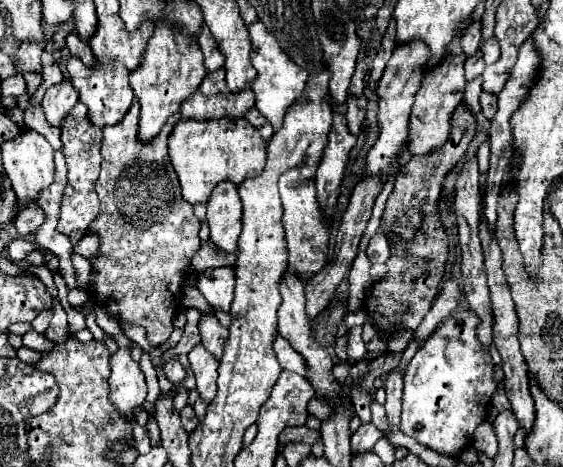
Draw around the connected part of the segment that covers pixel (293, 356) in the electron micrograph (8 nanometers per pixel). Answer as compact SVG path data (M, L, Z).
M281 334L275 336L273 350L275 350L275 356L277 356L283 370L291 370L291 372L297 372L301 376L307 376L305 358L297 350L293 350L293 346Z

